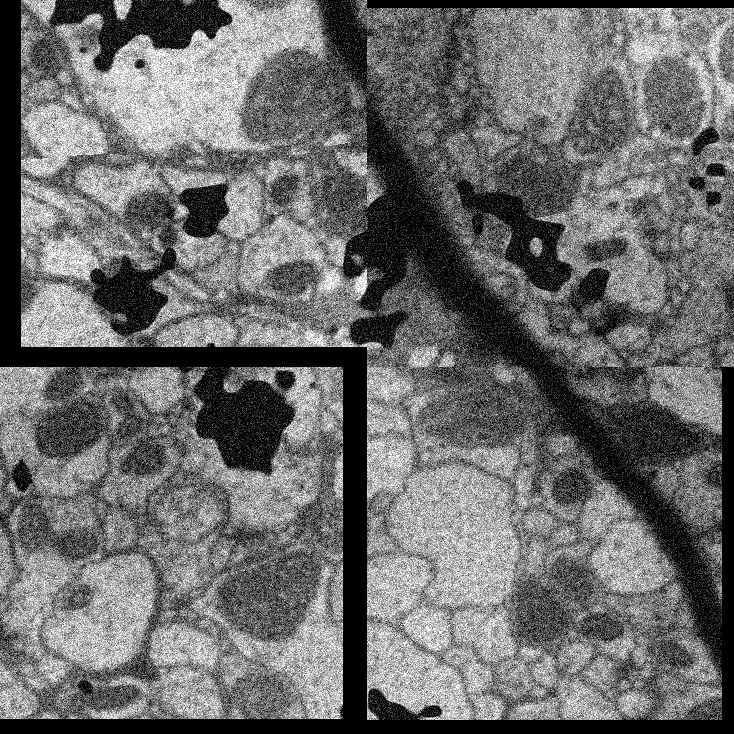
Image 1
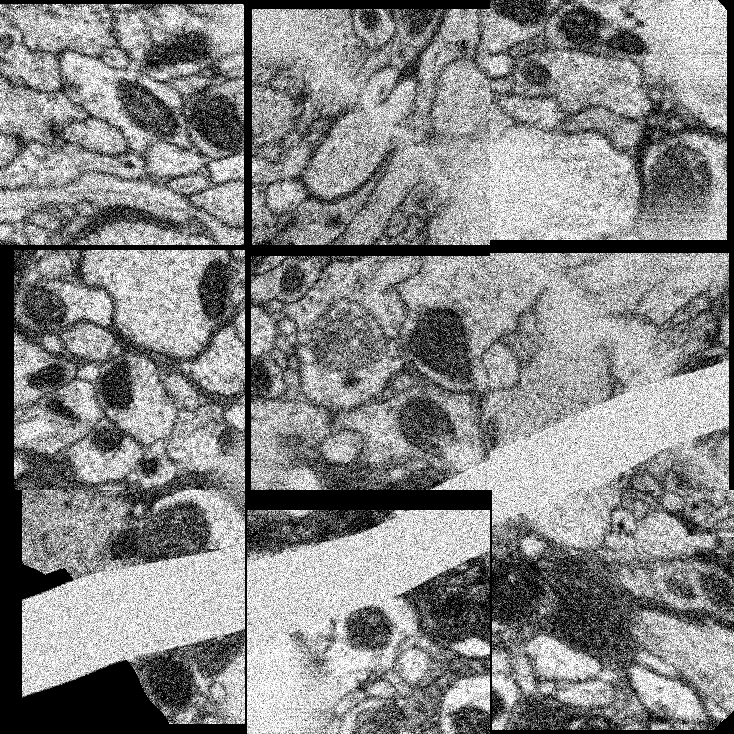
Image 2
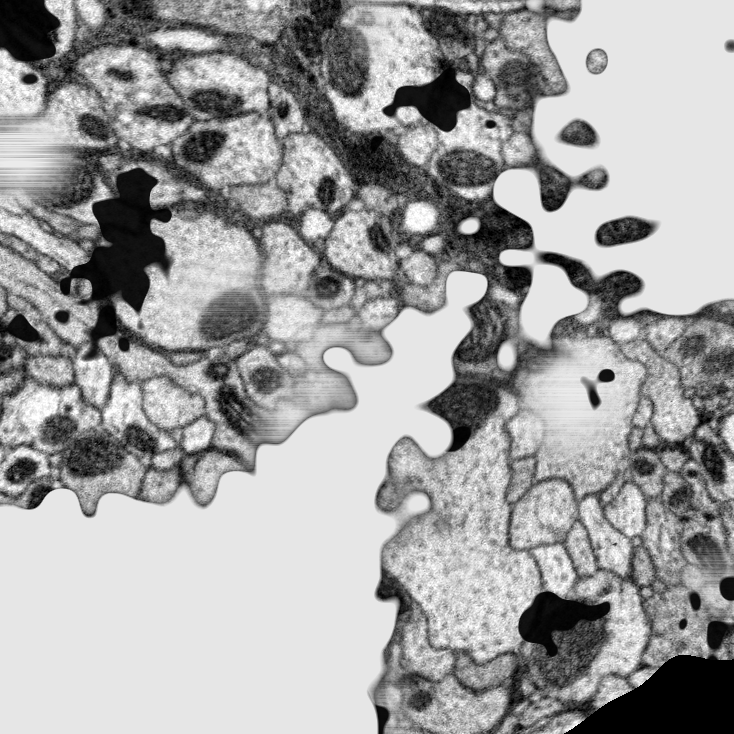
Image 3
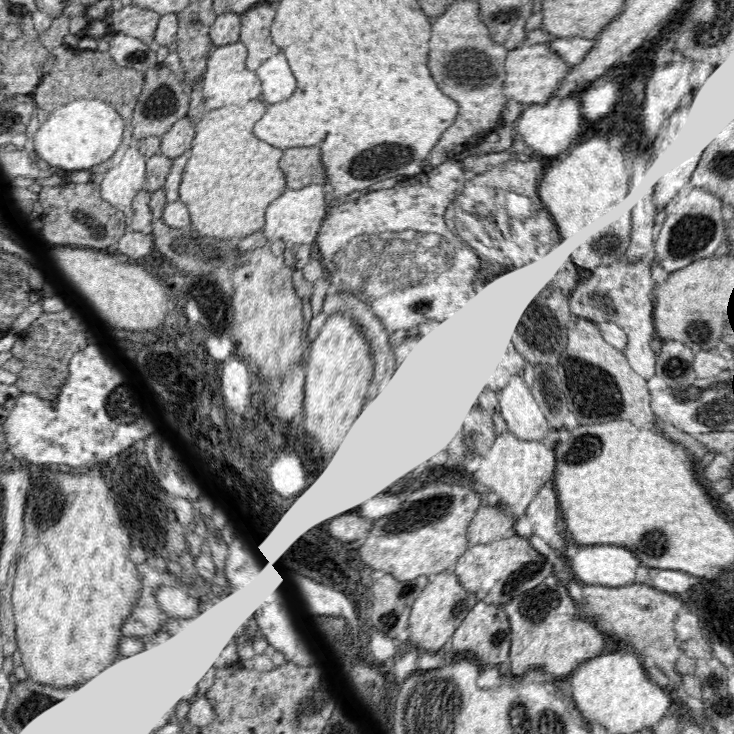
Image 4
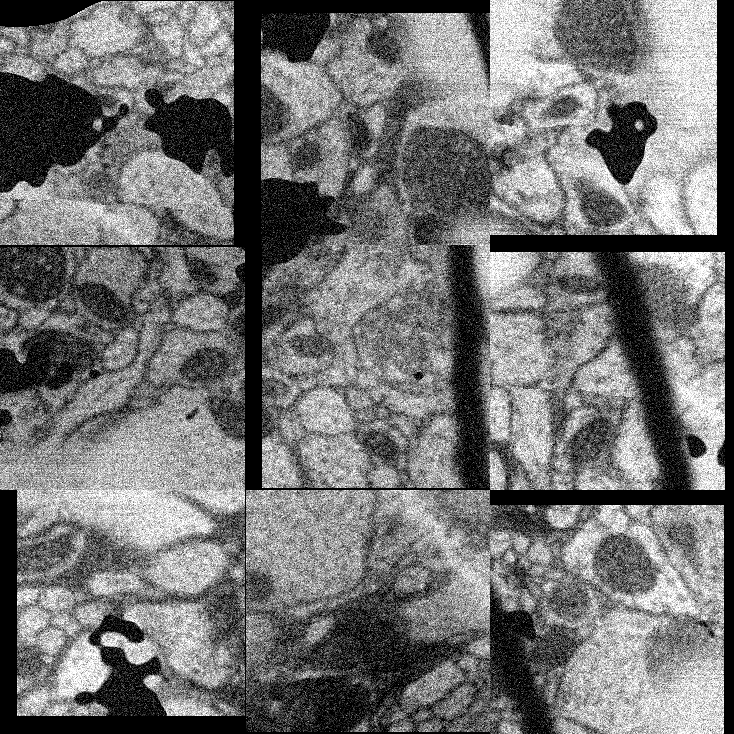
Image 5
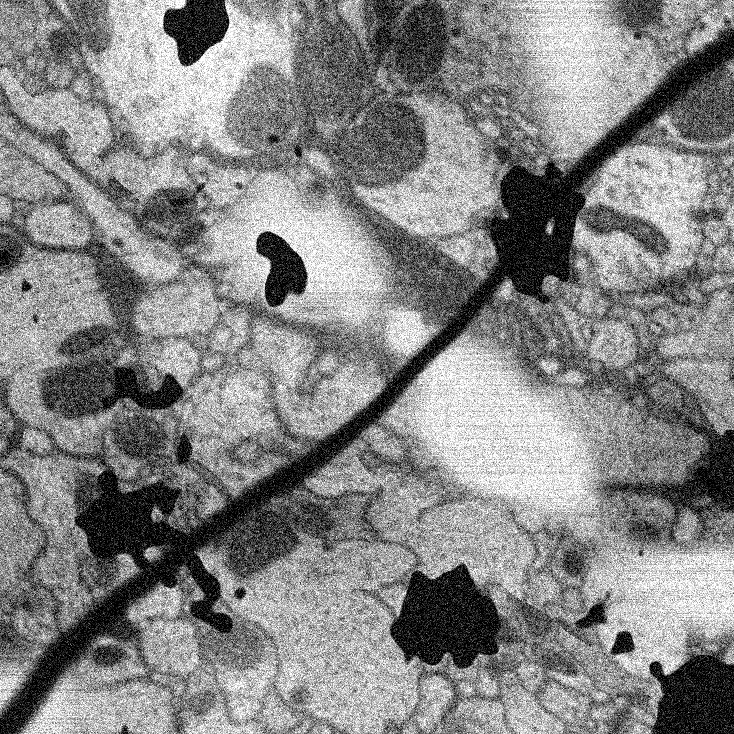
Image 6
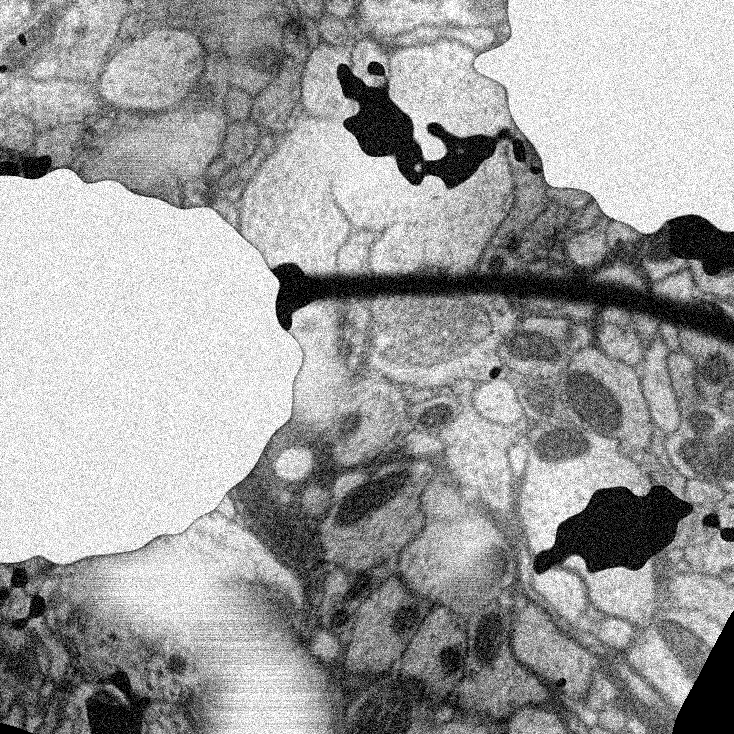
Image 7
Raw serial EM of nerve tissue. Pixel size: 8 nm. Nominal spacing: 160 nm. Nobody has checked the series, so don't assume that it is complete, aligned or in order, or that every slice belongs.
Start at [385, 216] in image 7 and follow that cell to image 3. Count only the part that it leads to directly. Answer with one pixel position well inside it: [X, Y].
[549, 510]

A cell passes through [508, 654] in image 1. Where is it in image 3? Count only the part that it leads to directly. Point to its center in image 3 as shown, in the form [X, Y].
[627, 513]

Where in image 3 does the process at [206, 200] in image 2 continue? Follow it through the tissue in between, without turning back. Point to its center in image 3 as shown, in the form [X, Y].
[168, 406]

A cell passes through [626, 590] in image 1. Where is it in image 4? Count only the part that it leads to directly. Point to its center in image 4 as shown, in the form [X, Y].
[83, 134]

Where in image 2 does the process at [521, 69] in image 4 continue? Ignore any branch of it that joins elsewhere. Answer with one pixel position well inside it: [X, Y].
[464, 103]

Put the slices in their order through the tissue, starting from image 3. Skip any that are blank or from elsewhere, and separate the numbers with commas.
3, 2, 5, 7, 4, 6, 1

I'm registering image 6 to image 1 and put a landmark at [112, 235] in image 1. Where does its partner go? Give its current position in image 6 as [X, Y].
[87, 223]

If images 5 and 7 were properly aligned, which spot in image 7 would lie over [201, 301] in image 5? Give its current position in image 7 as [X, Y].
[598, 333]

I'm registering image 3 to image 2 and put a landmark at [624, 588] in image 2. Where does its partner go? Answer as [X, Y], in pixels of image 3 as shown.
[641, 331]

